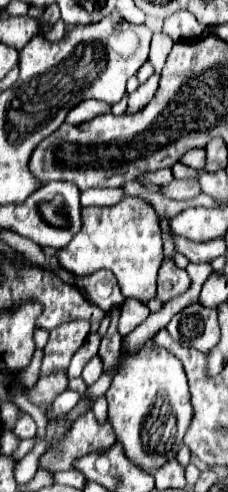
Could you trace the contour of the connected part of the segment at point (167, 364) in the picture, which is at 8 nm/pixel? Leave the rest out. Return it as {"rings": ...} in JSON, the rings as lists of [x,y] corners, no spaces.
{"rings":[[[146,344],[136,356],[126,356],[106,392],[106,400],[108,422],[130,462],[152,472],[176,458],[194,412],[184,366],[174,354],[164,348],[148,348]]]}

